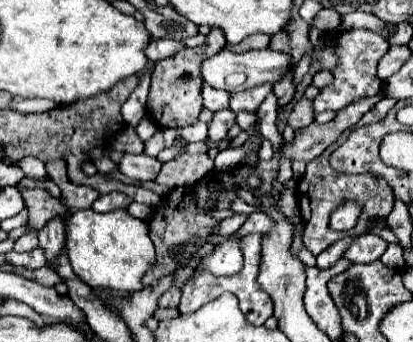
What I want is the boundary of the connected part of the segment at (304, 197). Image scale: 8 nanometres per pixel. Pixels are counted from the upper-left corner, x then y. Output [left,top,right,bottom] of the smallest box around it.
[297,145,395,257]

